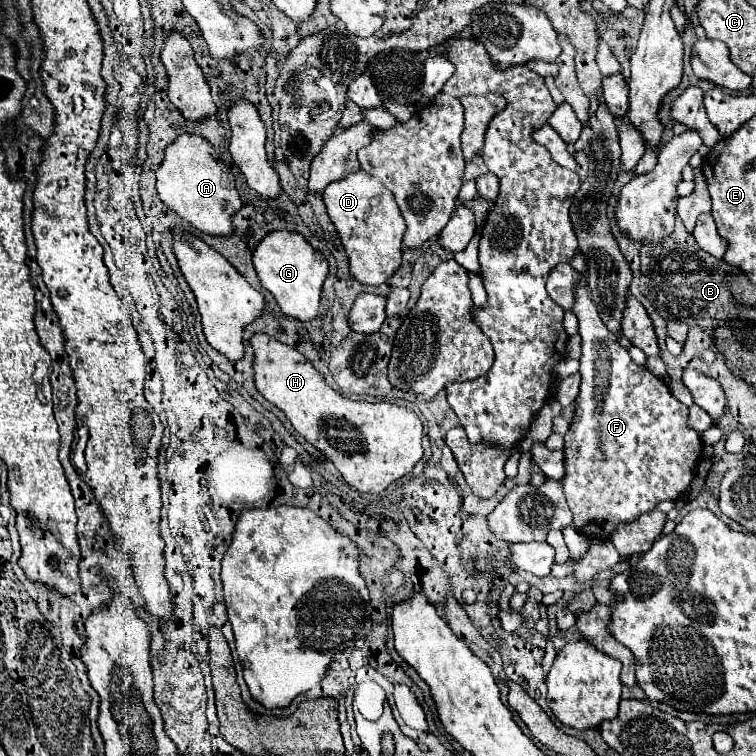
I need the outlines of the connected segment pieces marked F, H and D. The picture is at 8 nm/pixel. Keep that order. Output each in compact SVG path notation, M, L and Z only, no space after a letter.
M585 283L577 287L573 313L579 317L579 335L583 339L583 355L579 359L583 381L575 401L575 417L565 435L567 477L563 485L575 527L589 537L607 539L619 521L635 521L641 513L653 511L657 503L675 501L687 491L703 451L703 441L697 431L687 427L689 409L671 395L667 383L653 377L645 367L635 365L627 349L623 349L617 337L603 325Z
M267 335L251 339L255 349L255 387L279 407L295 431L333 461L343 479L361 493L379 495L393 481L405 477L423 457L423 427L419 417L393 403L367 403L343 397L331 389L323 375L293 347Z
M357 171L327 185L323 201L349 257L351 275L365 285L381 285L393 277L401 267L403 231L407 225L391 191L387 191L379 179Z

